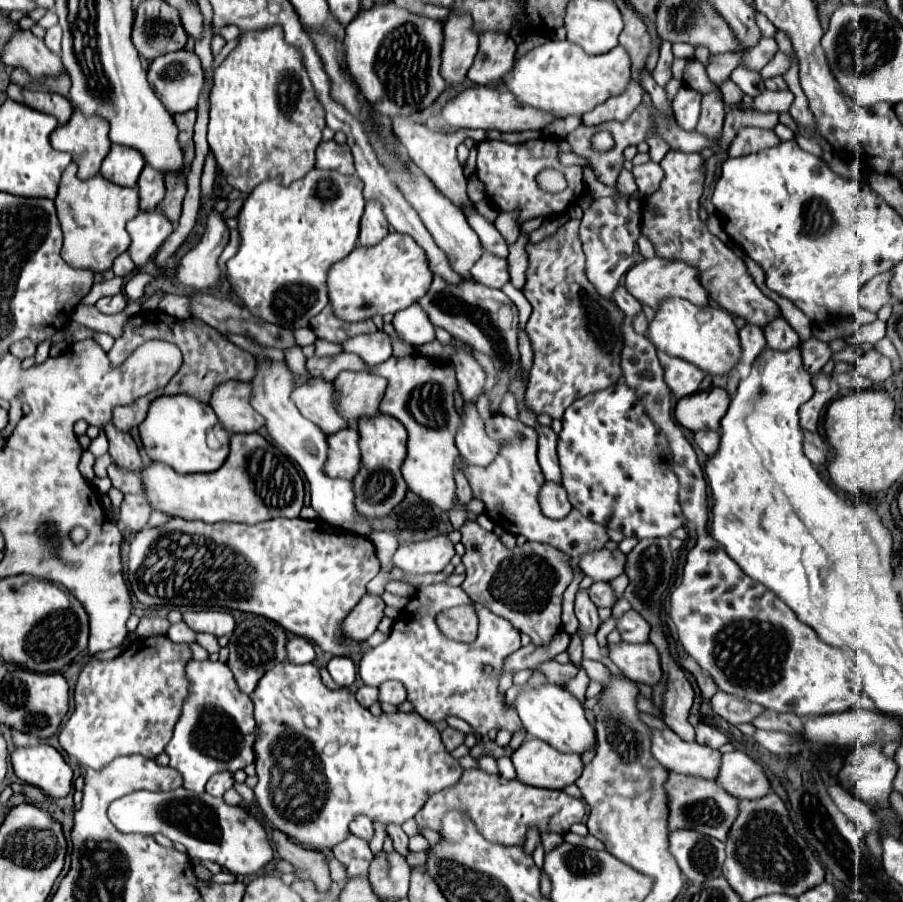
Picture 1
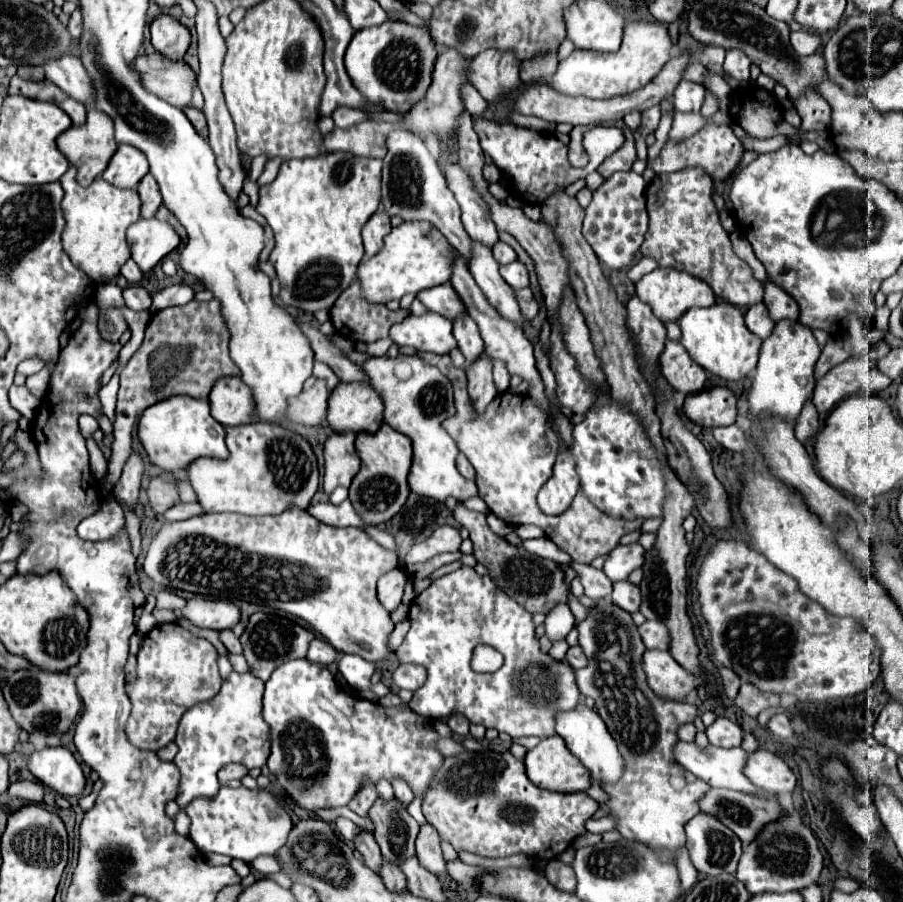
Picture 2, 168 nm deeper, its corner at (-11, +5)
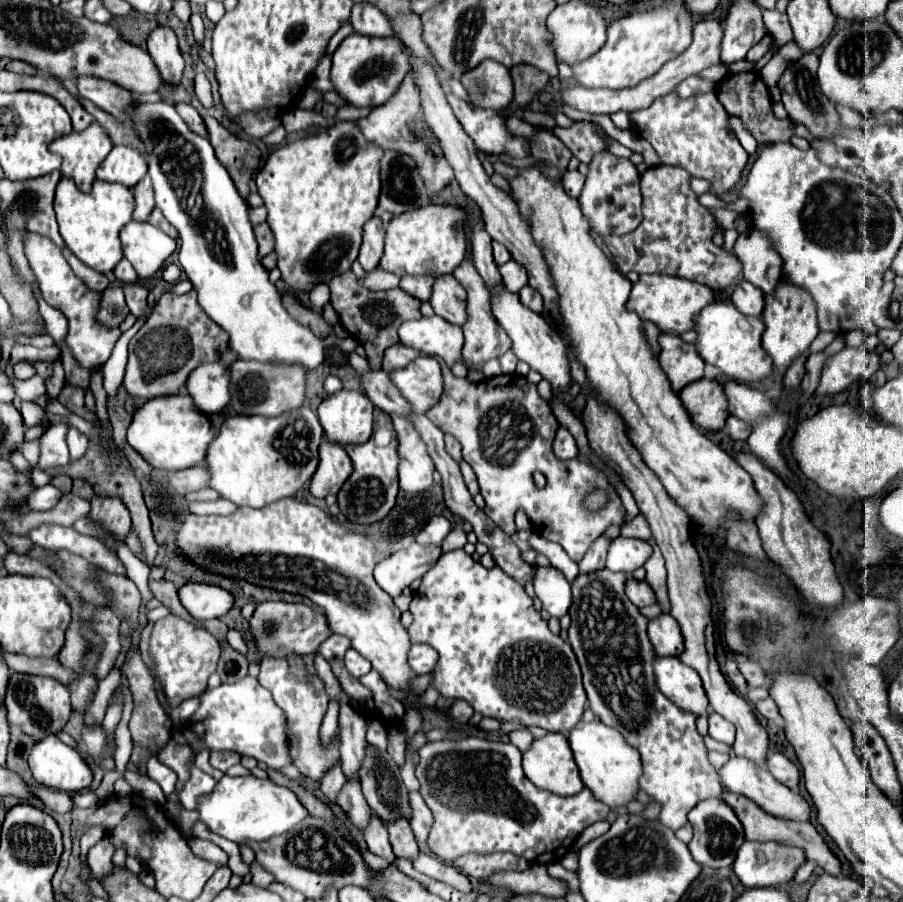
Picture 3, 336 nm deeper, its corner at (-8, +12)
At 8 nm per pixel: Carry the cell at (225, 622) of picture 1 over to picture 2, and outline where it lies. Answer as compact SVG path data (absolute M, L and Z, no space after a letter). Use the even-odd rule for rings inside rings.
M192 597L182 607L182 615L202 629L232 629L240 621L240 609L228 601L208 601Z

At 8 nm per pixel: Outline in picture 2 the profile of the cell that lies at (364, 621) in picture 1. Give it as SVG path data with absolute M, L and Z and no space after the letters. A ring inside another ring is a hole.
M396 567L378 579L378 599L388 611L394 611L400 605L406 583L408 573L404 571L404 567Z

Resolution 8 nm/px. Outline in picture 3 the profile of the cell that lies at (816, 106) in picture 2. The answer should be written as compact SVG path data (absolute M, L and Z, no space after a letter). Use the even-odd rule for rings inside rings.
M835 104L841 120L849 126L849 128L859 128L863 124L863 116L859 116L859 112L851 110L851 108L843 108L843 104Z

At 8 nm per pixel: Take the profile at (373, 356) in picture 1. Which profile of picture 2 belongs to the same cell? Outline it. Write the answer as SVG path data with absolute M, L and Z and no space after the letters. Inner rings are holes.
M430 311L420 317L408 315L402 323L396 323L390 329L390 337L400 347L408 345L418 351L428 351L436 355L448 355L456 347L452 321Z

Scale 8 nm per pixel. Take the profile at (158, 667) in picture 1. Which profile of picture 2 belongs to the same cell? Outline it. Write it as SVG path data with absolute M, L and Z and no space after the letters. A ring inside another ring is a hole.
M164 623L164 625L154 627L144 637L140 653L138 653L138 677L136 681L126 683L126 693L132 701L132 713L126 723L126 735L130 743L134 743L140 749L150 749L150 751L158 751L166 747L170 741L174 741L182 715L190 707L206 699L212 699L220 691L220 687L222 687L222 679L218 675L218 651L214 649L210 641L194 637L192 633L188 633L176 623Z

